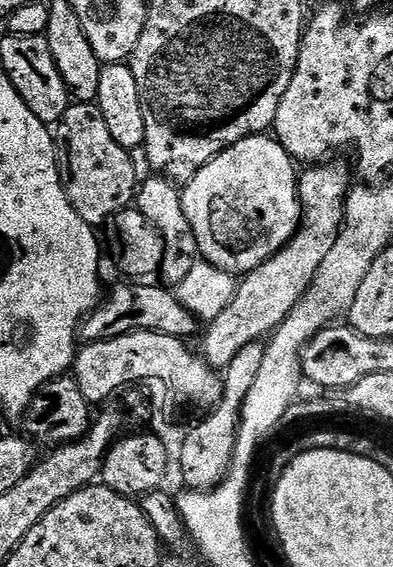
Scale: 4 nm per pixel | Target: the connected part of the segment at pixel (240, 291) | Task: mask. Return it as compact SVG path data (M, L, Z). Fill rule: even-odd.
M316 162L299 173L298 197L302 215L296 232L284 248L245 275L237 283L234 298L226 310L222 310L218 318L207 321L202 352L213 368L228 369L238 350L270 337L314 282L319 266L344 227L345 197L354 184L350 168L348 173L346 165L332 163Z

